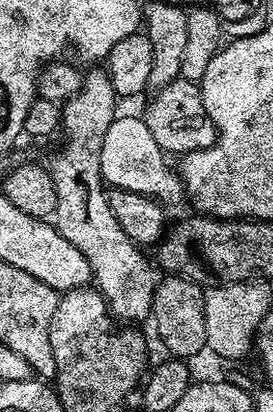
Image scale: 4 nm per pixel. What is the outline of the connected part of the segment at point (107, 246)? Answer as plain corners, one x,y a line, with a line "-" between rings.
107,71
92,72
83,77
78,94
62,108
62,137
64,145
50,163
56,214
54,227
86,258
98,289
109,311
117,321
145,320
152,314
152,303
158,283
153,261
144,257
145,249
135,244
118,226
114,210
110,210
108,188
102,174
102,142
118,115
118,97
112,89

